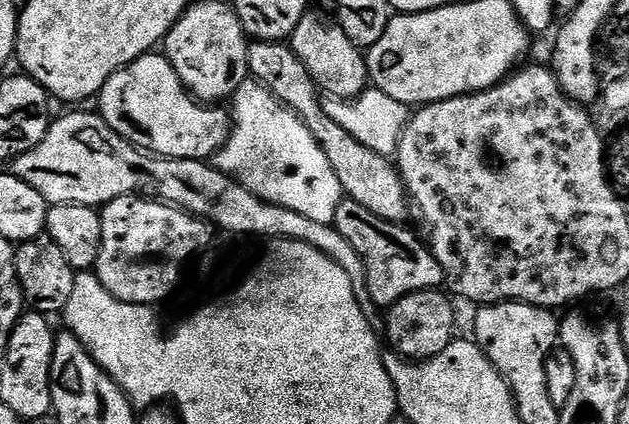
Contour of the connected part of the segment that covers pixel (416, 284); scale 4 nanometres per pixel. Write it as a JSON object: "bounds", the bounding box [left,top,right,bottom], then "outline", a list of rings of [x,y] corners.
{"bounds":[332,199,445,310],"outline":[[[342,199],[335,214],[332,227],[336,228],[347,242],[351,242],[355,254],[363,258],[365,271],[365,291],[368,299],[373,299],[382,310],[388,310],[400,300],[413,296],[416,292],[432,292],[445,283],[445,275],[439,262],[433,257],[428,247],[409,249],[397,236],[392,236],[390,225],[363,210],[354,200]]]}

